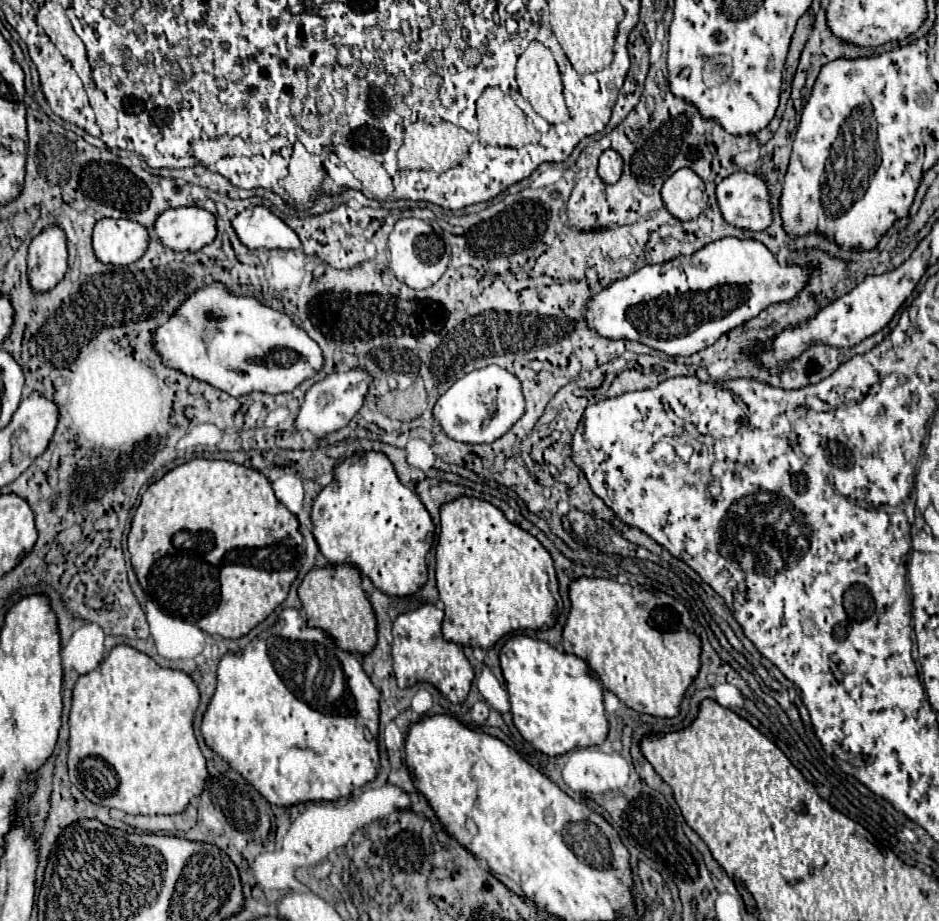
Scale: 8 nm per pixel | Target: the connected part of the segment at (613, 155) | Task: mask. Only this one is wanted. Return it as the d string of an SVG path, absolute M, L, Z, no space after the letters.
M606 150L600 156L600 164L598 164L598 174L606 184L614 184L618 182L618 178L622 176L622 156L616 150Z

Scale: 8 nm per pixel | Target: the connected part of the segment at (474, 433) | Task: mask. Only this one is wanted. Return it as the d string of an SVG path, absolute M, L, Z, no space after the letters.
M486 366L460 378L434 406L434 416L440 420L442 430L456 442L490 444L504 436L526 412L520 380L500 366Z

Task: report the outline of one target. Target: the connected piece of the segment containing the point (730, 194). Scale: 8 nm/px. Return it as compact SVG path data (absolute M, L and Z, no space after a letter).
M734 172L716 188L724 220L746 230L766 230L772 224L772 204L766 182L748 172Z

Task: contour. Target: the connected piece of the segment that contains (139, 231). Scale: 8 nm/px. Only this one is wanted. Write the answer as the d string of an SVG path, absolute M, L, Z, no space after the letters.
M102 218L94 226L94 252L104 264L128 266L138 262L148 244L150 234L146 226L128 218Z

